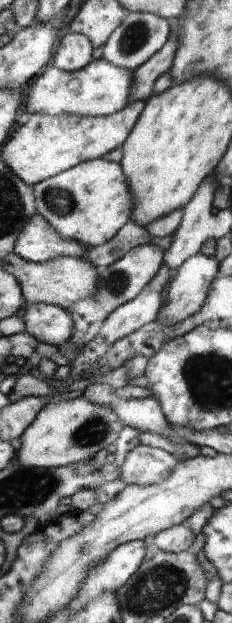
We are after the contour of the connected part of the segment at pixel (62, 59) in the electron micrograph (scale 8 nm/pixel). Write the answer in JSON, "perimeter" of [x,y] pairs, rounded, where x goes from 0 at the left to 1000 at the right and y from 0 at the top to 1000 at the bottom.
{"perimeter":[[[302,51],[267,59],[233,88],[233,109],[276,116],[328,116],[397,98],[405,77],[379,59]]]}

